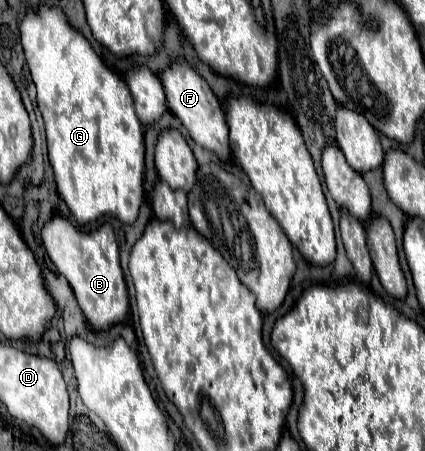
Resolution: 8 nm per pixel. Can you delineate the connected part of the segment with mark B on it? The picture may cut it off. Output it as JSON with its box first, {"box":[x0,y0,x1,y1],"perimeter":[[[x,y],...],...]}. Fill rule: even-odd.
{"box":[43,216,129,332],"perimeter":[[[55,216],[43,228],[43,244],[51,262],[73,288],[85,320],[93,330],[103,332],[125,318],[129,310],[127,286],[121,272],[117,239],[110,224],[105,223],[98,229],[87,232],[75,228],[65,218]]]}

